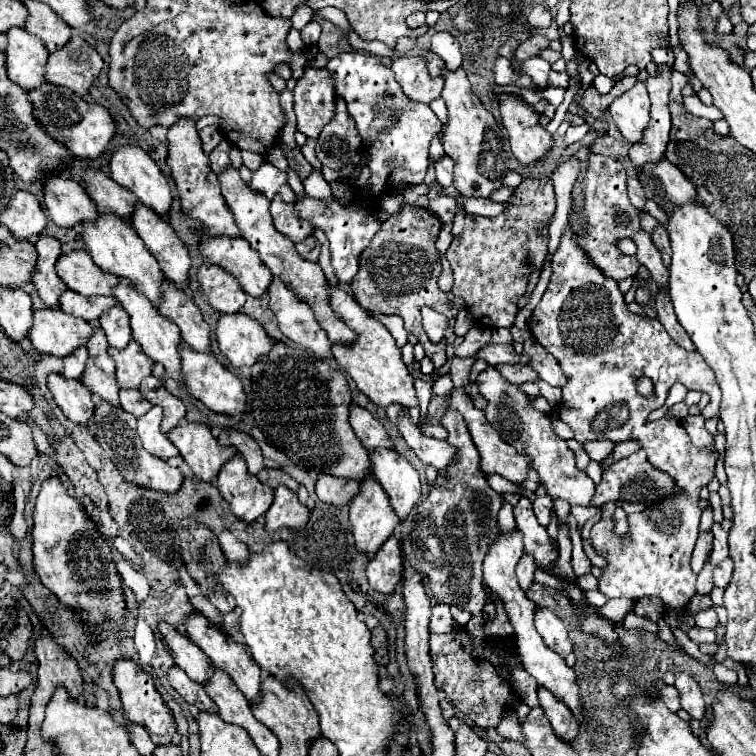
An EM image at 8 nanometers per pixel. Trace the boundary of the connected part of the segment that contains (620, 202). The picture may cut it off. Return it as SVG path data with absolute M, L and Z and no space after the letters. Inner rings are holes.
M589 154L585 182L583 182L587 228L579 234L577 244L581 244L581 248L585 248L587 256L593 260L593 264L597 264L605 272L605 276L613 276L613 280L623 280L623 278L635 276L635 272L639 268L635 258L623 256L619 252L619 248L615 246L615 242L619 238L631 238L633 232L638 232L641 229L639 212L629 202L625 180L627 180L627 174L625 174L625 168L619 160L609 158L609 156L601 156L601 154ZM621 212L629 216L630 222L619 224L615 220L615 216Z

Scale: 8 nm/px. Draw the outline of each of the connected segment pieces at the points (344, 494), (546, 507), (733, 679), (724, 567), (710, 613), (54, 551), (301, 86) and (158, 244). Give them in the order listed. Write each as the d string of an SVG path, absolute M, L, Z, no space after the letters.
M319 474L315 492L321 502L343 506L359 492L359 482L349 478L337 478L331 474Z
M539 484L537 490L535 490L535 500L533 500L533 512L535 512L537 520L539 520L539 524L543 524L543 526L549 524L551 508L553 508L553 500L549 500L549 496L545 492L545 486Z
M711 656L711 660L713 660L717 680L719 680L720 683L725 683L724 685L728 687L737 683L738 676L734 670L730 670L723 664L719 664L719 662L715 660L715 656Z
M725 558L721 564L717 564L713 568L713 582L715 586L719 588L725 588L731 580L731 570L733 570L733 560L731 558Z
M707 608L707 610L703 610L703 612L699 612L695 616L695 622L697 622L699 628L715 628L719 624L717 612L713 608Z
M57 476L43 482L33 520L33 566L43 586L47 586L65 606L85 612L87 620L109 618L121 626L125 600L111 546L97 526L83 514L79 504L67 494Z
M307 68L293 90L297 130L317 138L335 112L335 88L327 70Z
M143 204L135 208L131 218L133 218L131 220L133 228L141 236L149 252L157 258L163 274L179 288L185 288L187 272L191 268L191 258L185 252L185 244L179 240L169 222Z

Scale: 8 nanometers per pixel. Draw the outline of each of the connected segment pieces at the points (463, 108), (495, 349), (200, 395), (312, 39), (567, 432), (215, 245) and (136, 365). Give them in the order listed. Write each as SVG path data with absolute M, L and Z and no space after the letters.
M431 50L421 52L421 56L427 60L427 68L431 76L441 76L445 80L441 98L447 104L449 110L449 122L443 126L443 148L445 154L449 154L455 160L455 174L453 174L453 186L463 196L475 196L475 198L489 198L489 194L495 188L503 186L503 176L509 172L509 152L505 146L505 136L499 128L499 122L495 116L483 106L483 102L477 98L477 94L471 88L471 82L463 68L449 70L441 56L437 56Z
M485 344L481 350L477 350L473 354L473 358L483 358L487 360L491 366L497 366L501 362L507 362L507 364L525 364L525 356L517 356L513 346L511 344Z
M181 340L179 354L181 354L183 384L187 386L191 396L201 400L213 412L231 414L235 418L239 418L245 412L245 392L243 392L241 380L233 372L227 372L227 368L223 368L211 352L195 352L193 348L189 348L185 340Z
M311 20L311 22L301 30L301 38L303 38L303 42L305 42L307 46L313 46L313 44L317 44L317 40L319 40L319 32L321 32L321 26L319 26L315 20Z
M550 416L551 424L554 432L564 440L569 440L574 438L573 431L567 426L564 422L559 419L555 419L553 416Z
M203 234L199 242L199 254L235 276L241 288L251 296L265 294L273 280L269 268L243 238Z
M133 340L127 348L109 348L109 356L117 366L117 386L119 388L139 388L141 380L151 374L153 360L143 352L143 348Z

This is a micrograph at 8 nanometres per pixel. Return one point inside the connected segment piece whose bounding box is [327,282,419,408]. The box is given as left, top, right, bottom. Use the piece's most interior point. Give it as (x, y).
(373, 360)

